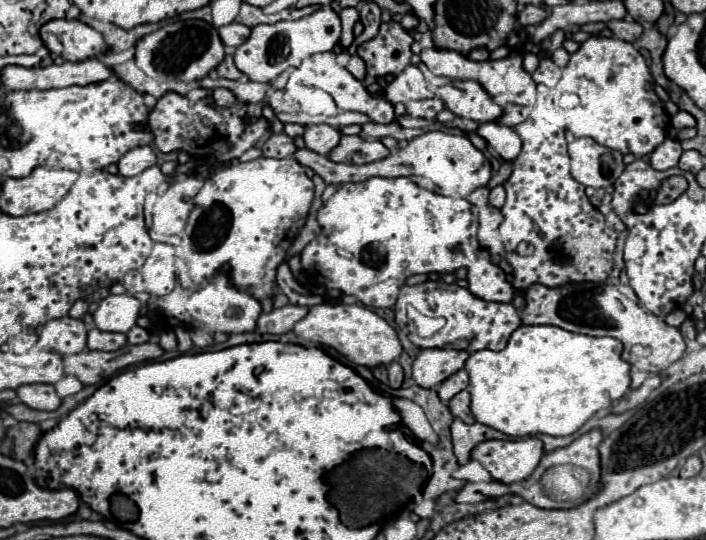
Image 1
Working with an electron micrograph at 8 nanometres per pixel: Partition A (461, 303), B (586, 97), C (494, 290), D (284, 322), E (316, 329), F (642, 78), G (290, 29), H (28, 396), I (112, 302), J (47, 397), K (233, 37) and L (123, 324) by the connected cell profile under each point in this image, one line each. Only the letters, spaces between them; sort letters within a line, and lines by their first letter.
A
B F
C
D
E
G
H J
I L
K

